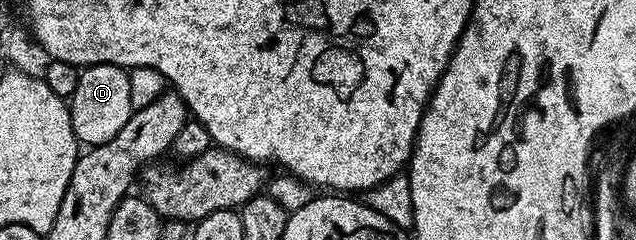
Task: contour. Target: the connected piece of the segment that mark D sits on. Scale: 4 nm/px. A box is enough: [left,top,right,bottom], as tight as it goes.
[68,63,135,148]

